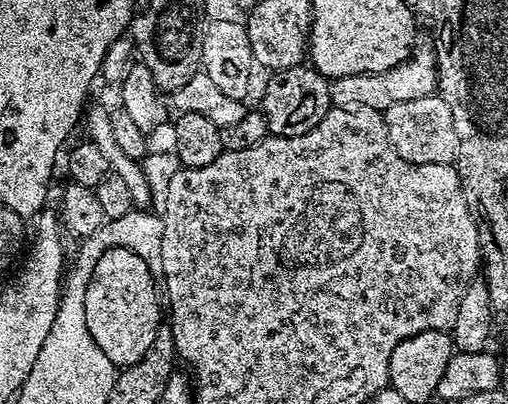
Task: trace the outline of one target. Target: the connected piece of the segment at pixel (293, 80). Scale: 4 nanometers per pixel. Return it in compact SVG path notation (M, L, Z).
M303 63L296 67L280 69L269 74L262 89L260 112L268 123L270 133L276 137L295 137L312 131L324 119L330 104L330 81L317 69Z

